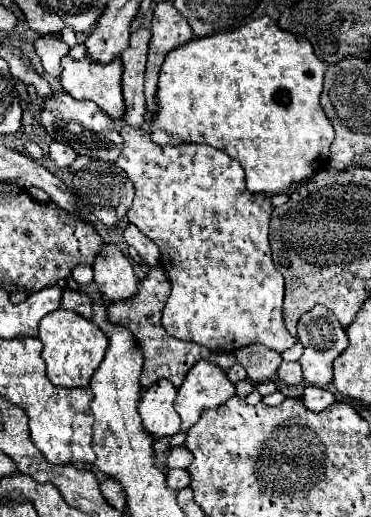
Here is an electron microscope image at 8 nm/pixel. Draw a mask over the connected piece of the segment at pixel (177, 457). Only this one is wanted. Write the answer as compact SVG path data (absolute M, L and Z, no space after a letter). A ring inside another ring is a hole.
M176 446L170 450L170 456L166 460L168 468L180 468L186 470L192 464L192 452L188 452L188 448L184 446Z

